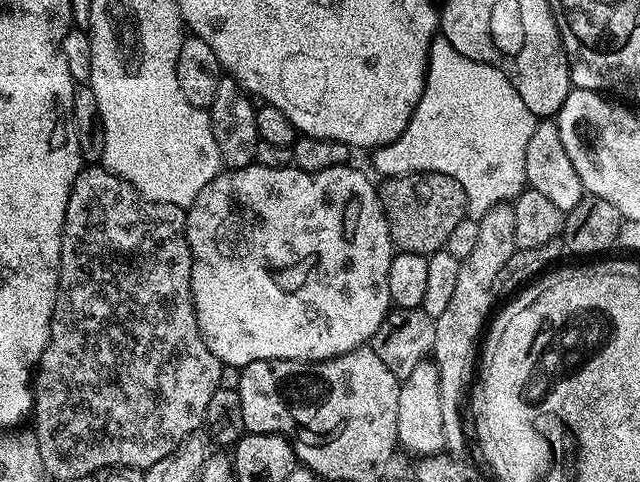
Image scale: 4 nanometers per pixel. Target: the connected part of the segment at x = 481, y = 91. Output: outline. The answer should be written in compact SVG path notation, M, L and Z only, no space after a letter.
M435 36L430 42L430 54L426 57L426 86L418 98L418 106L395 141L373 151L374 166L386 178L401 174L448 176L464 188L469 213L481 216L493 206L509 203L522 193L526 186L524 152L535 125L534 114L524 108L524 100L520 100L518 93L511 90L499 70L485 66L483 62L473 62L468 56L456 52L446 38Z

